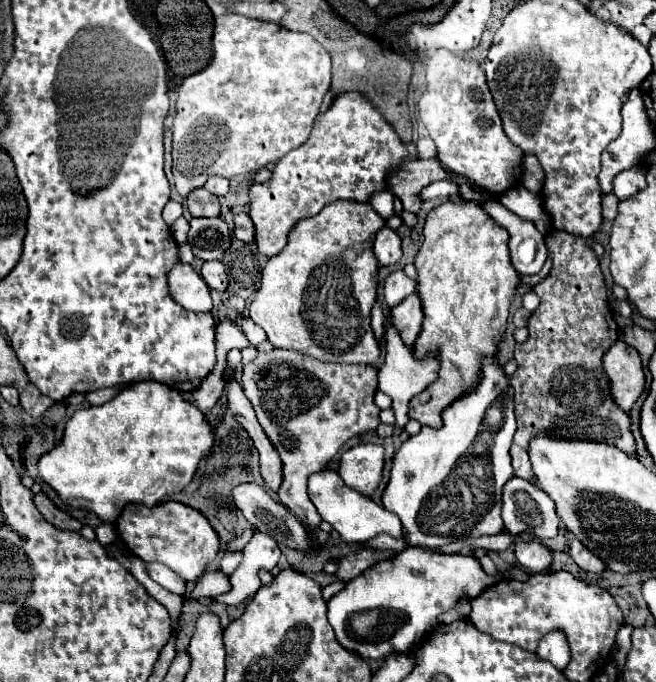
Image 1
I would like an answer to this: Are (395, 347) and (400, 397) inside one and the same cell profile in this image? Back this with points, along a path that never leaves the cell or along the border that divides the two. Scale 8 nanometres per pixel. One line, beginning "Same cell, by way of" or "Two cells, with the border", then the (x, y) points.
Same cell, by way of (404, 379)

